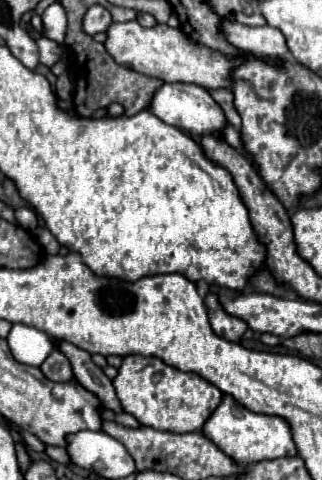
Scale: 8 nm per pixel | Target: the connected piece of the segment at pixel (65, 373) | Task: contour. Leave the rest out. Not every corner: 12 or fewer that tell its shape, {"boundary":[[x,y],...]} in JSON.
{"boundary":[[52,350],[40,370],[48,380],[68,382],[72,366],[60,350]]}

